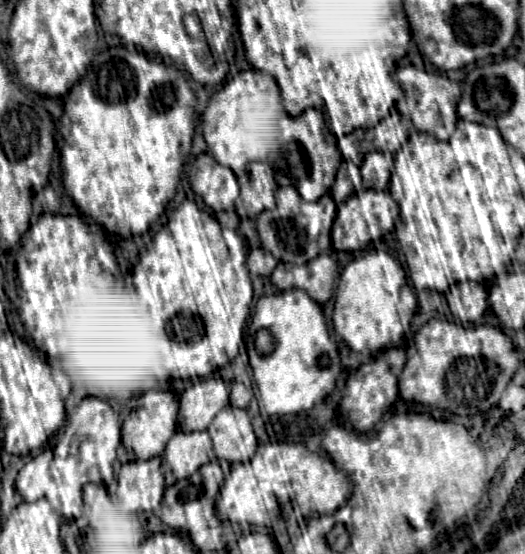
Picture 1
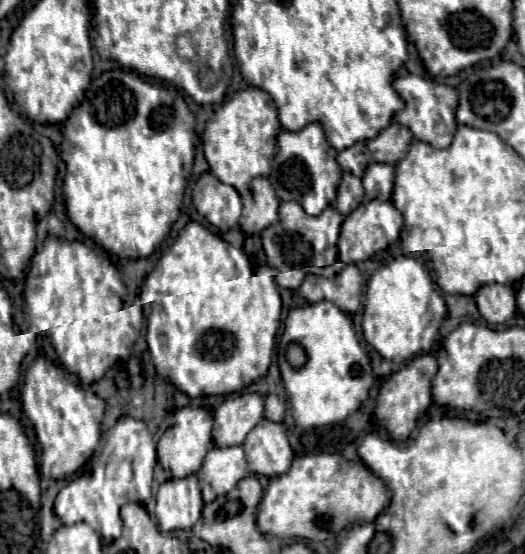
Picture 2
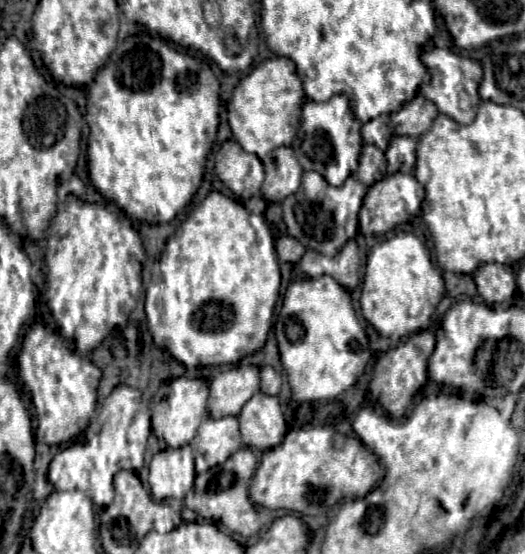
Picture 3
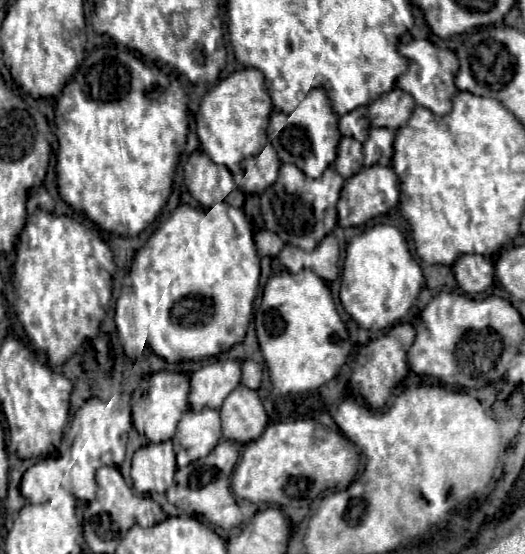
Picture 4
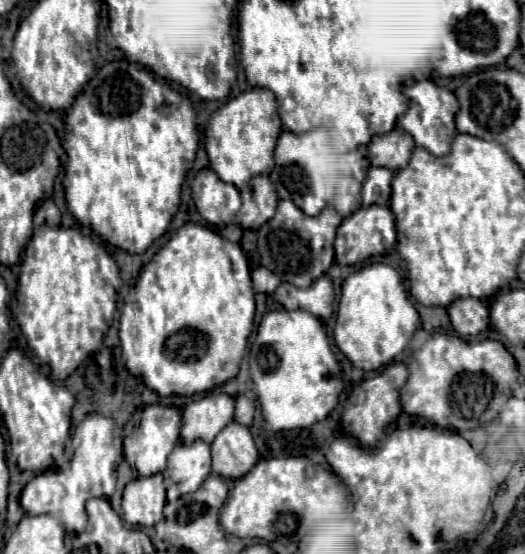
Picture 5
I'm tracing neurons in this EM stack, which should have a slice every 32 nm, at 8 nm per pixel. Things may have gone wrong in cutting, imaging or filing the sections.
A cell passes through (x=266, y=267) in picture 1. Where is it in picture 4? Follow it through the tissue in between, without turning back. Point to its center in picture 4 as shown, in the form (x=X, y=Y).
(x=268, y=244)

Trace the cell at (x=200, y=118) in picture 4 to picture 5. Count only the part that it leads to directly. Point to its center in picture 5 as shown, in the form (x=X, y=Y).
(x=240, y=141)

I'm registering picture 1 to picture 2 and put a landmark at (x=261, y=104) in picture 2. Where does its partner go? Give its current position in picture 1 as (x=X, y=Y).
(x=262, y=88)

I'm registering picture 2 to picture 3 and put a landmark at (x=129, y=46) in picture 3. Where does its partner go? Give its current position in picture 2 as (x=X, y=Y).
(x=102, y=82)

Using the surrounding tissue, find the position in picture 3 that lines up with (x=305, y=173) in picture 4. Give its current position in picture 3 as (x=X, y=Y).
(x=326, y=181)

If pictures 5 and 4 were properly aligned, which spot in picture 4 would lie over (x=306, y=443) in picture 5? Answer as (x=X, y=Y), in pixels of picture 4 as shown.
(x=314, y=405)

